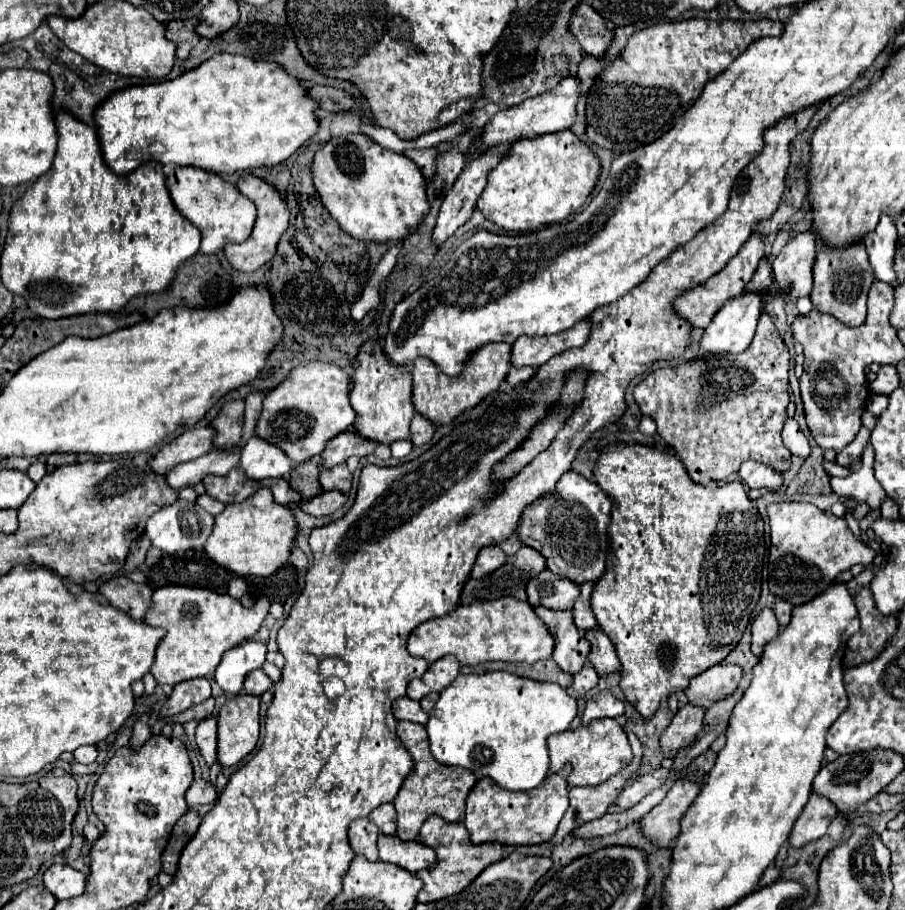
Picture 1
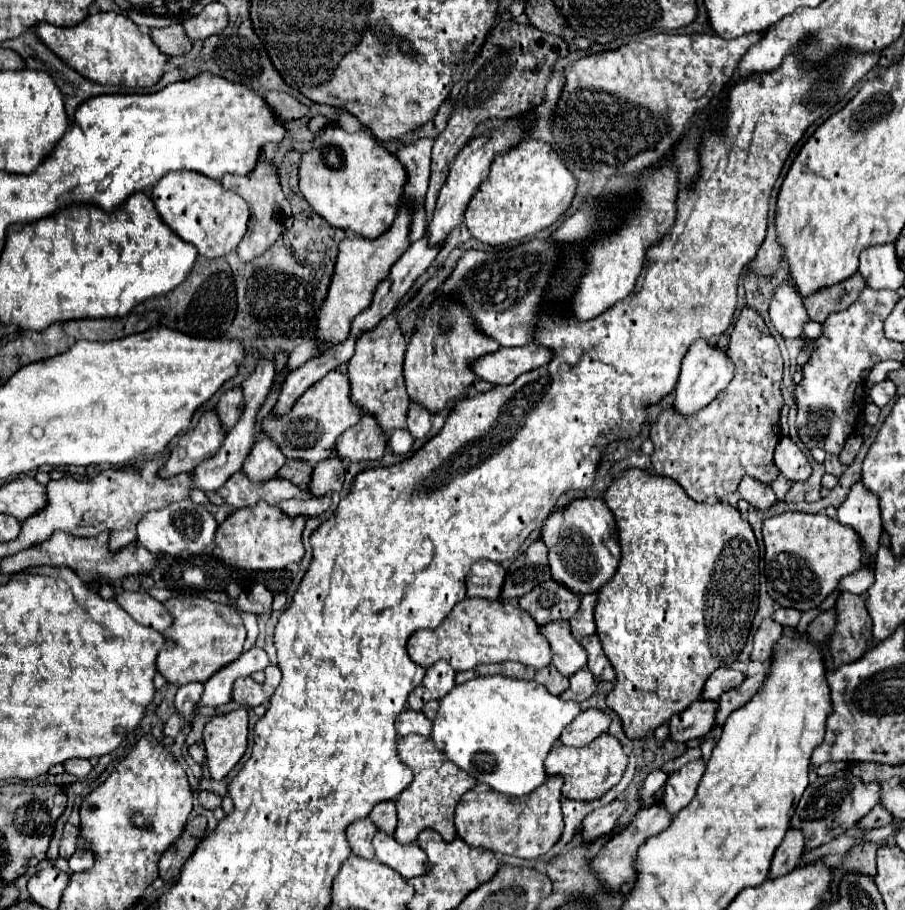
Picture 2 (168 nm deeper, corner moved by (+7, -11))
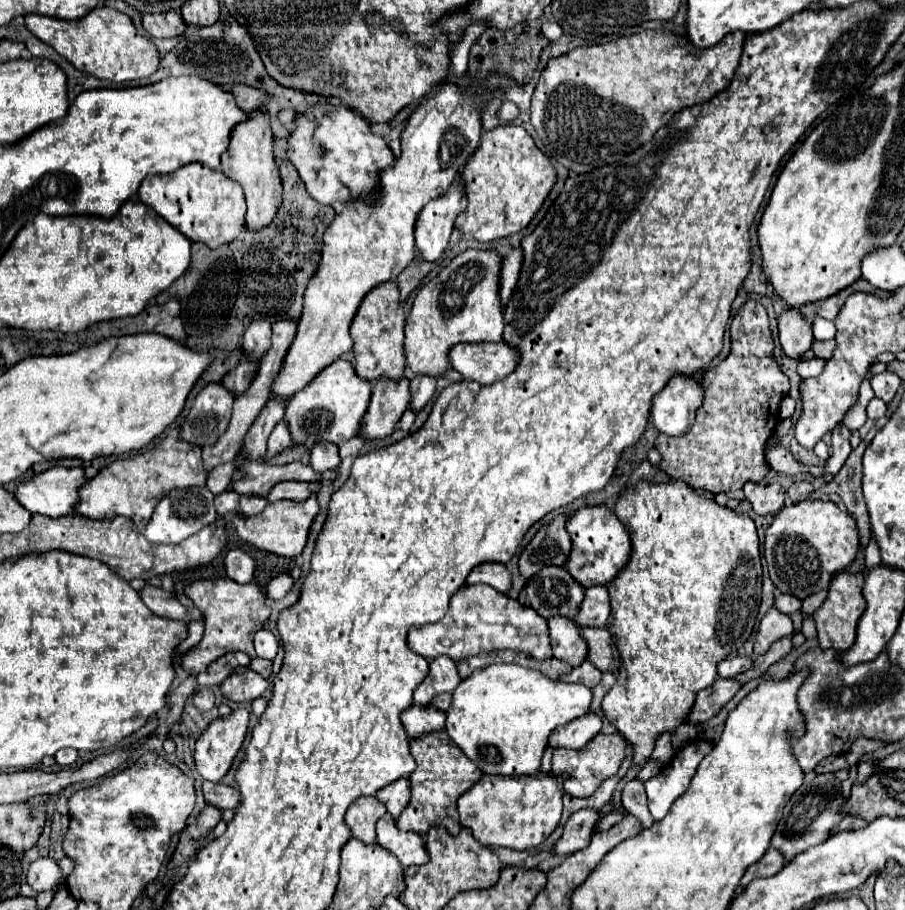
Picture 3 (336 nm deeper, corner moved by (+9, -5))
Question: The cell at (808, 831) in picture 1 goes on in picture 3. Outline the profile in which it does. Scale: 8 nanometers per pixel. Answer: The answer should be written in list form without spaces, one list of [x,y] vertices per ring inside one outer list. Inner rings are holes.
[[[769,847],[769,849],[765,851],[763,859],[759,859],[759,863],[753,863],[753,865],[745,871],[745,875],[743,875],[743,879],[741,879],[741,887],[745,887],[749,881],[753,881],[753,879],[757,879],[757,877],[771,877],[771,875],[779,873],[779,871],[783,869],[783,865],[785,865],[785,859],[783,859],[781,851]]]

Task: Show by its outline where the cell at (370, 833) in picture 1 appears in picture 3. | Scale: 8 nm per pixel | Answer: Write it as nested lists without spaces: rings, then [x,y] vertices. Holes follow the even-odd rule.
[[[375,795],[369,797],[359,797],[345,815],[347,825],[351,827],[353,837],[361,839],[363,843],[375,843],[375,823],[377,819],[387,813],[387,809],[383,807],[383,803],[379,803],[379,799]]]

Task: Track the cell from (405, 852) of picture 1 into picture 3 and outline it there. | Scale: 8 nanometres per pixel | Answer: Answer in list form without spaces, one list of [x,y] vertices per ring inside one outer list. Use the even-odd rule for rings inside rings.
[[[387,813],[377,821],[377,843],[389,849],[403,867],[425,865],[429,861],[425,839],[413,831],[399,831],[395,819]]]

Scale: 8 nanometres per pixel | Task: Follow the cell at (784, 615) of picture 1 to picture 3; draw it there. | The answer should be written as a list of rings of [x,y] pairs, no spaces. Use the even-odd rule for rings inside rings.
[[[779,595],[777,599],[775,599],[775,607],[779,609],[779,611],[783,611],[783,613],[793,613],[793,611],[799,611],[801,609],[801,601],[799,599],[795,599],[793,595]]]

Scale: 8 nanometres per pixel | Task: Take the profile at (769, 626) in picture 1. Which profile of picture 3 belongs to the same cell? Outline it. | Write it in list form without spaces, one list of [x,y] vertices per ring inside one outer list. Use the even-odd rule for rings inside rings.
[[[771,607],[759,623],[757,639],[755,639],[755,655],[763,655],[767,647],[771,647],[777,639],[791,635],[793,621],[789,615],[783,615],[775,607]]]

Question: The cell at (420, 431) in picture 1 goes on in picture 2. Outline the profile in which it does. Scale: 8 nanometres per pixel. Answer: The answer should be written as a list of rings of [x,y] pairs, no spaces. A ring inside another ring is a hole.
[[[411,403],[407,413],[407,429],[413,435],[413,439],[425,439],[431,429],[431,413],[419,407],[417,403]]]

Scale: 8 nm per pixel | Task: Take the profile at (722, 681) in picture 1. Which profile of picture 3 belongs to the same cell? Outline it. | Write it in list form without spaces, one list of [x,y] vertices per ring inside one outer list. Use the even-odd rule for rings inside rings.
[[[731,655],[731,657],[727,657],[727,659],[723,659],[723,661],[719,663],[719,677],[721,677],[721,679],[733,679],[735,675],[747,671],[747,669],[751,667],[751,663],[753,663],[753,661],[747,659],[747,657]]]

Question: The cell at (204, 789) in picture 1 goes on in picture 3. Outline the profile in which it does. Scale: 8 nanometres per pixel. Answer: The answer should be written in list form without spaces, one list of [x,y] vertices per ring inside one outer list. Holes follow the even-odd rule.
[[[203,781],[203,795],[205,801],[219,807],[219,809],[237,809],[241,803],[241,797],[235,787],[223,785],[223,783],[211,783]]]

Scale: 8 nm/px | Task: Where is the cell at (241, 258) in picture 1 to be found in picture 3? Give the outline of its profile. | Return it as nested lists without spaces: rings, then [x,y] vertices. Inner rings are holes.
[[[257,107],[247,115],[249,119],[237,123],[231,131],[231,143],[229,143],[229,151],[225,151],[221,159],[221,171],[243,187],[247,201],[247,227],[261,229],[271,223],[271,219],[277,213],[277,207],[281,205],[281,177],[271,151],[273,135],[269,129],[269,117],[265,109]]]

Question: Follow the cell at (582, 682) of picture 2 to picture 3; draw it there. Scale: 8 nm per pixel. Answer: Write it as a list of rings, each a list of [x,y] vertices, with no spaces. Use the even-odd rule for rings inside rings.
[[[583,661],[581,665],[577,665],[569,675],[565,675],[563,681],[569,681],[569,683],[583,683],[587,687],[595,687],[599,681],[601,681],[601,671],[595,669],[589,661]]]

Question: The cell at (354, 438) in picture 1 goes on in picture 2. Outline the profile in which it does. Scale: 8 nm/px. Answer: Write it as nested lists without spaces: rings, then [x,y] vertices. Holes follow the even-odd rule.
[[[363,415],[361,421],[347,429],[339,439],[337,439],[337,457],[347,459],[351,463],[359,461],[379,461],[385,455],[385,445],[387,437],[375,423],[371,415]]]

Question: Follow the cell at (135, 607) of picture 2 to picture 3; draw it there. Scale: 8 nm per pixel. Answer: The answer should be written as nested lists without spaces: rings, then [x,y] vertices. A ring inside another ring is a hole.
[[[147,585],[139,595],[141,595],[143,603],[159,617],[177,619],[177,621],[185,621],[185,623],[189,623],[193,619],[203,621],[203,613],[197,607],[183,607],[173,593],[167,593],[161,587]]]

